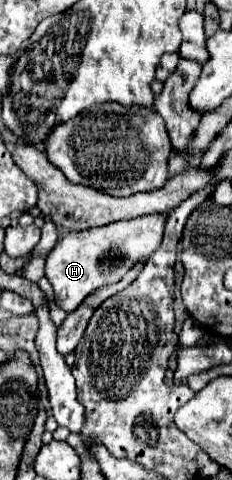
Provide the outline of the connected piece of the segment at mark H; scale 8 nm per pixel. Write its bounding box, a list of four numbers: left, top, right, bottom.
[45,213,167,313]

